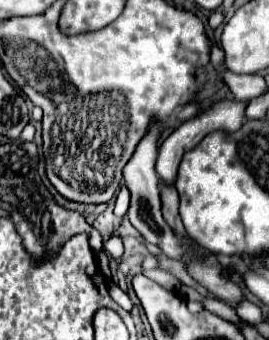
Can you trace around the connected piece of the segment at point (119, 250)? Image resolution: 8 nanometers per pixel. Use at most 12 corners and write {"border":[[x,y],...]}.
{"border":[[119,236],[111,237],[103,248],[115,260],[120,260],[124,246]]}

